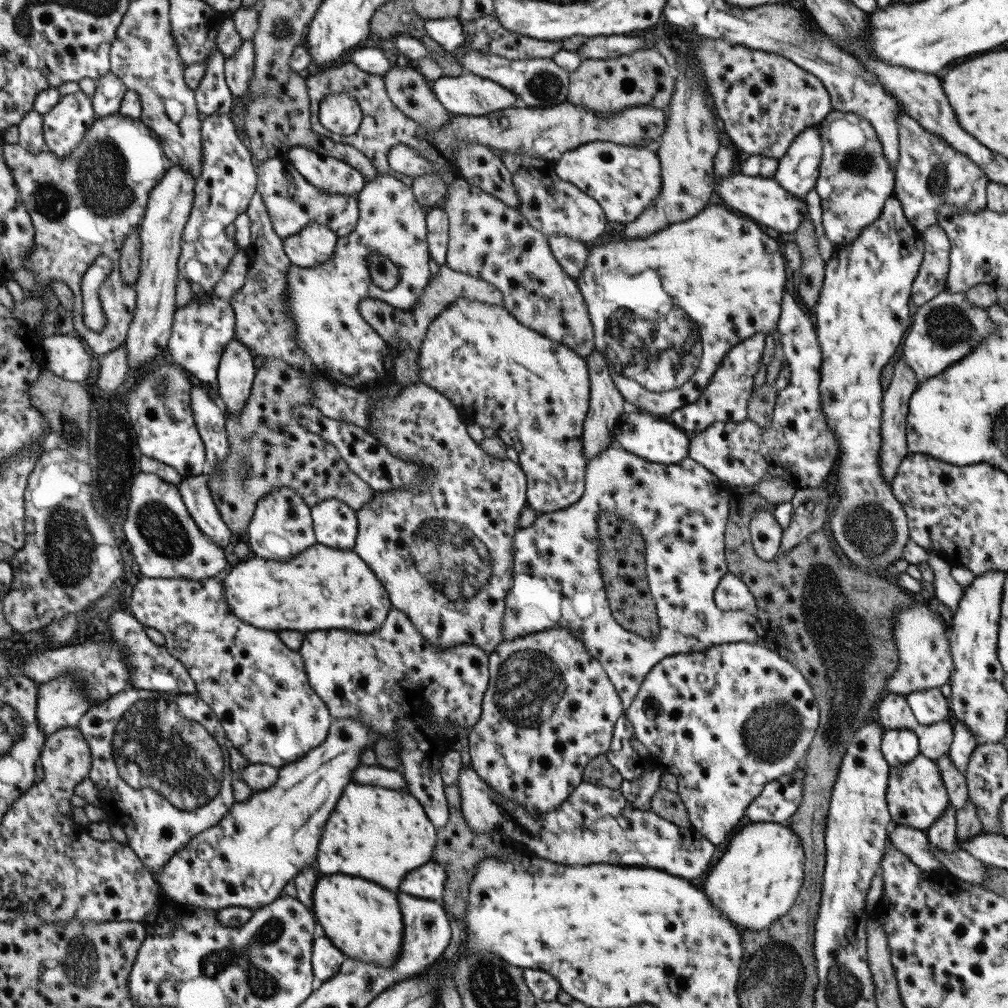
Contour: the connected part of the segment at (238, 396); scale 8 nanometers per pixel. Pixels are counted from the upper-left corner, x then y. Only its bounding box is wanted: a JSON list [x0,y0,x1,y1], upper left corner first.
[214,338,255,416]

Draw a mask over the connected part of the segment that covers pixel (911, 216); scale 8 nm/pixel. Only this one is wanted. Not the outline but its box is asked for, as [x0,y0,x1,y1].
[893,113,989,233]

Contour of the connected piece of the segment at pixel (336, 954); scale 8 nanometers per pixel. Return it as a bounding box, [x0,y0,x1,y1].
[310,933,345,984]

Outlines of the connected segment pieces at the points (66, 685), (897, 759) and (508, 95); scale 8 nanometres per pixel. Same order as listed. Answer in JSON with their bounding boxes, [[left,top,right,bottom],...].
[[37,674,89,737],[880,730,918,767],[429,72,520,115]]

